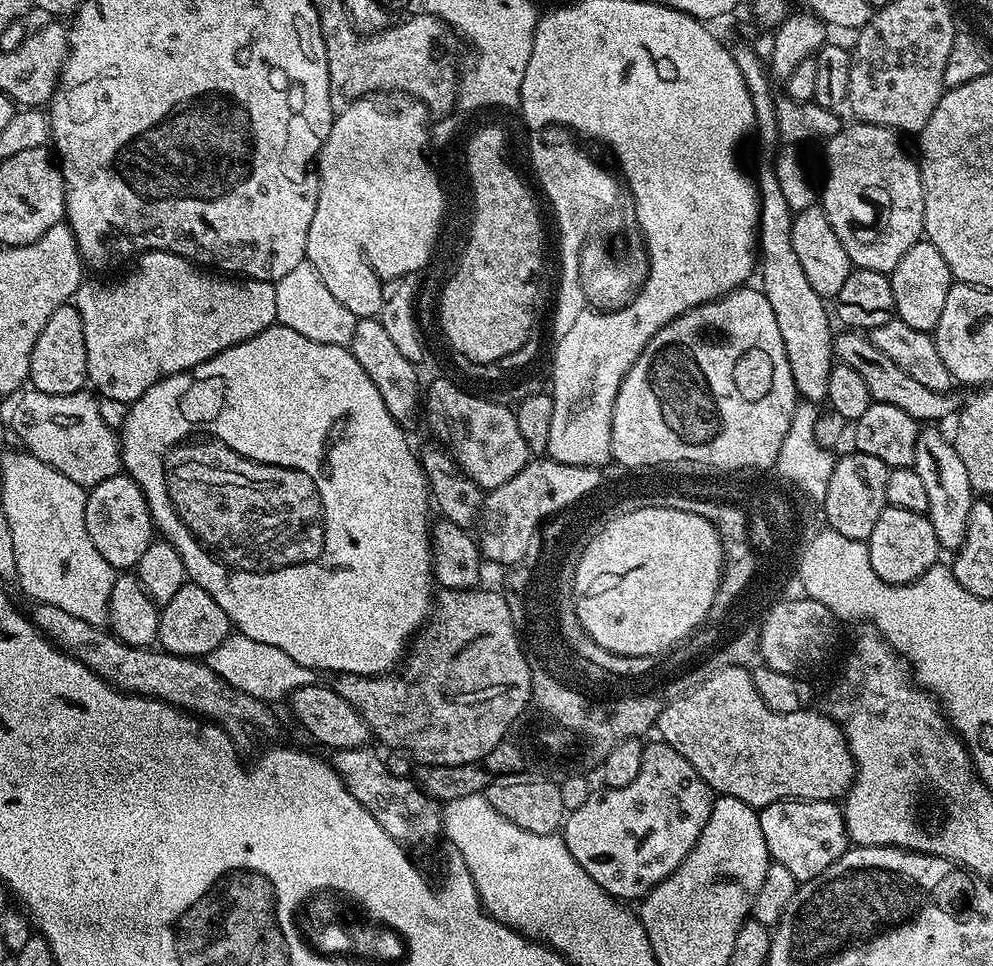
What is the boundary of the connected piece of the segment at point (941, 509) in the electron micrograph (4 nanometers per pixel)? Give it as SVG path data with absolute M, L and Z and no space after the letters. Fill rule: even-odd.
M921 427L914 450L914 467L918 478L922 478L930 502L926 515L930 526L934 526L934 538L938 538L945 553L952 554L966 538L966 522L970 522L974 493L970 486L970 474L966 474L966 466L962 458L958 458L955 443L949 437L947 440L936 428L939 427Z

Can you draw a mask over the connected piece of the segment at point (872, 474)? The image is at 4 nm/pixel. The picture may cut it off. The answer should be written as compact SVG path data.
M849 451L849 456L840 456L834 470L830 474L830 486L826 486L826 494L822 498L824 516L827 527L833 528L851 540L868 541L874 530L874 522L886 507L886 478L889 468L882 458L874 458L870 454Z

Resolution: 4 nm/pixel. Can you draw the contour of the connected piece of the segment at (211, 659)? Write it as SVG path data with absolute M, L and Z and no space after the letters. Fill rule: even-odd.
M233 631L220 645L206 657L210 670L228 683L228 687L244 692L255 700L273 702L279 696L287 697L296 688L313 683L313 669L298 666L290 654L282 654L278 646L266 646L266 642L254 642L246 634Z

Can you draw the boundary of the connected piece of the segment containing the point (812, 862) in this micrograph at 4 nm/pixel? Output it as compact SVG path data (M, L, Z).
M779 800L759 809L762 822L762 838L766 838L766 850L775 863L786 866L797 882L812 880L822 874L843 852L850 847L848 831L844 825L844 809L834 800Z

